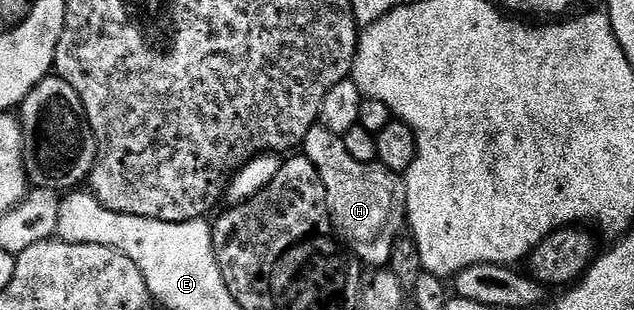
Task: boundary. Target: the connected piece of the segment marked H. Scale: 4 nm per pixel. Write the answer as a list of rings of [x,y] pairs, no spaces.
[[[316,125],[309,129],[301,144],[302,154],[317,169],[319,184],[323,186],[325,200],[325,215],[329,220],[329,227],[337,236],[338,242],[347,247],[364,263],[367,269],[386,268],[391,260],[391,255],[397,250],[395,233],[395,191],[397,195],[397,179],[392,172],[379,166],[378,162],[362,163],[346,153],[343,140],[340,136],[324,131]]]

